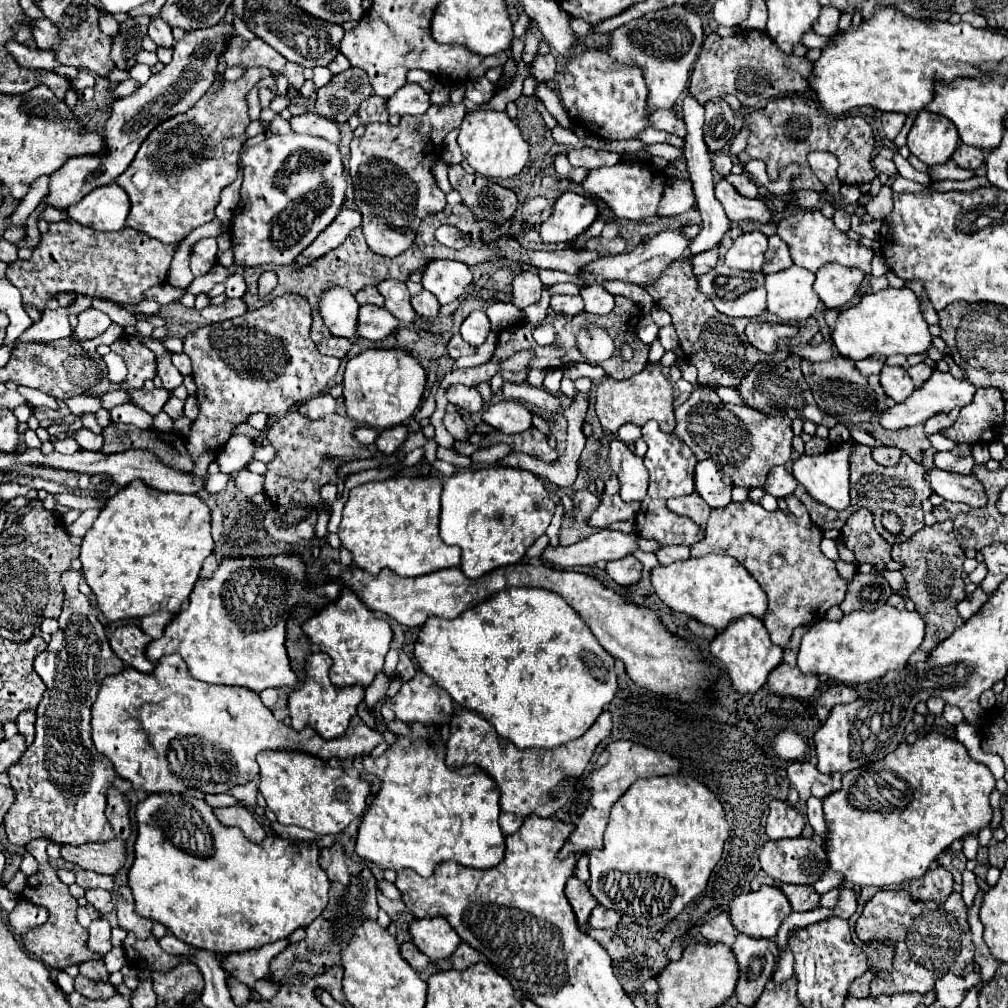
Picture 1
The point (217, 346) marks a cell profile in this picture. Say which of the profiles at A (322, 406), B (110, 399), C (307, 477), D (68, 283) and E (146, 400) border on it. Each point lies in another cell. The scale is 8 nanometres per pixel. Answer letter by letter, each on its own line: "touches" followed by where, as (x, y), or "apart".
A: touches (307, 400)
B: apart
C: touches (285, 412)
D: apart
E: apart

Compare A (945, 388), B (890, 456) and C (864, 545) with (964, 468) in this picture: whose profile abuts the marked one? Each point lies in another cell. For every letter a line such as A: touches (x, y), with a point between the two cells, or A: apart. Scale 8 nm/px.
A: apart
B: apart
C: apart

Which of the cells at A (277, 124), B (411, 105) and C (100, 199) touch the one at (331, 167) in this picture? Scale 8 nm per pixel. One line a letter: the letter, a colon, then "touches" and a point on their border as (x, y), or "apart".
A: touches (282, 134)
B: apart
C: apart

